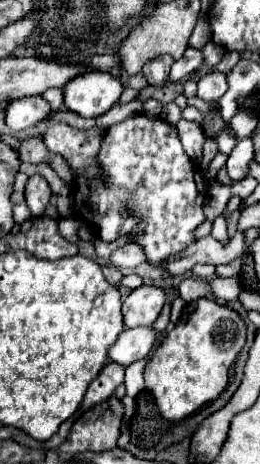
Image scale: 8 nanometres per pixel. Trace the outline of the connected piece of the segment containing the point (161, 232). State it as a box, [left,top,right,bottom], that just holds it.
[73,115,205,267]

